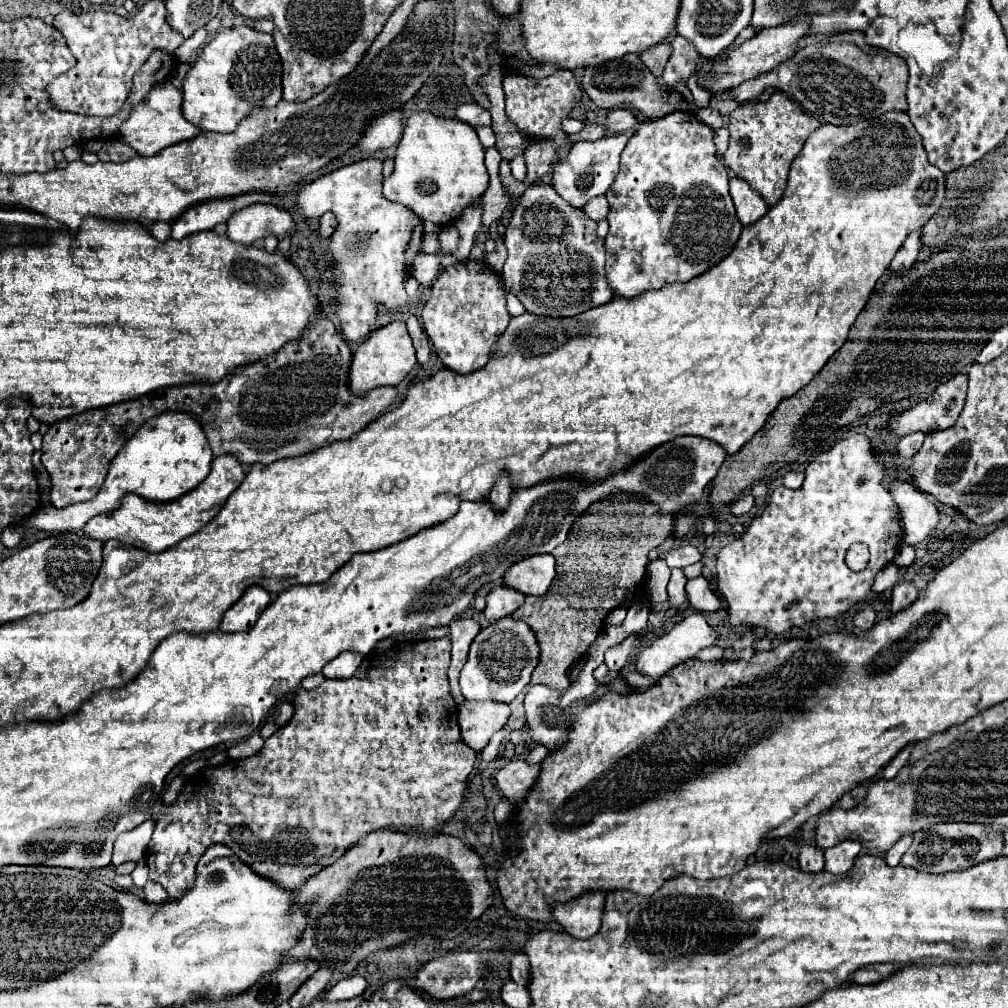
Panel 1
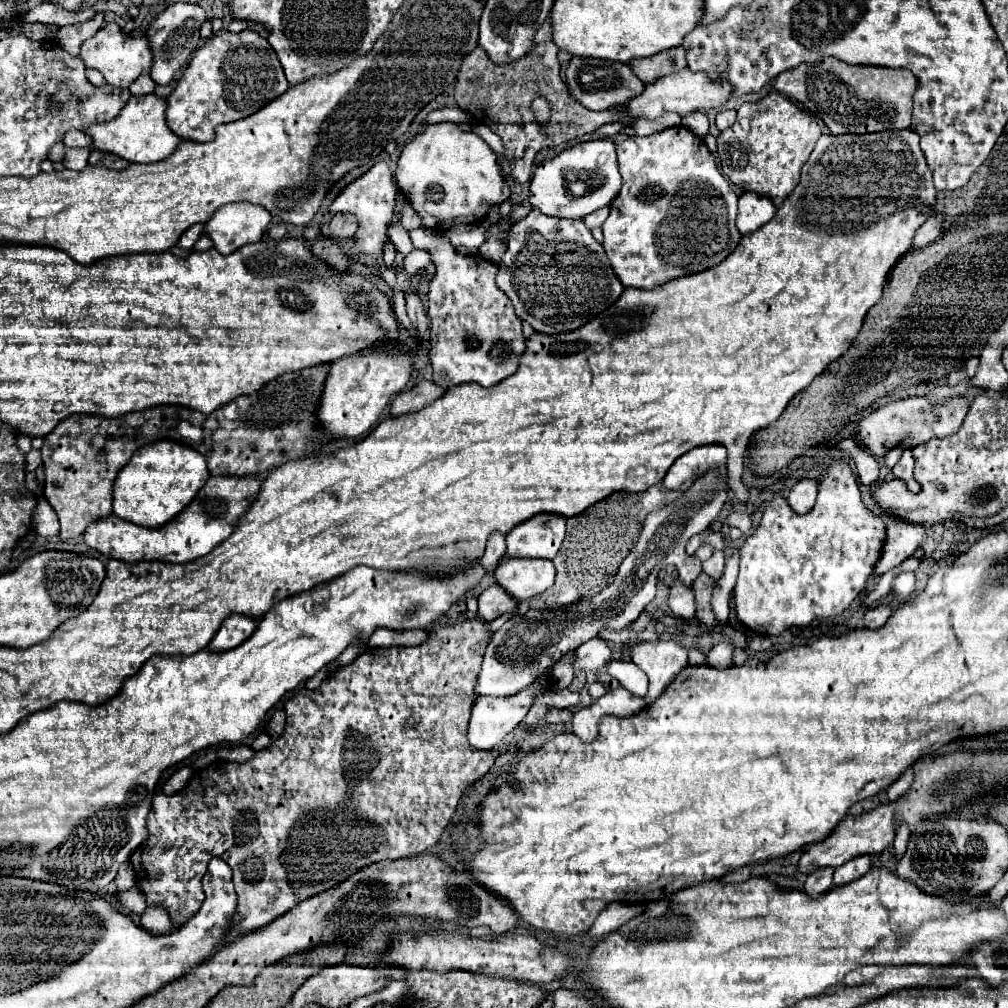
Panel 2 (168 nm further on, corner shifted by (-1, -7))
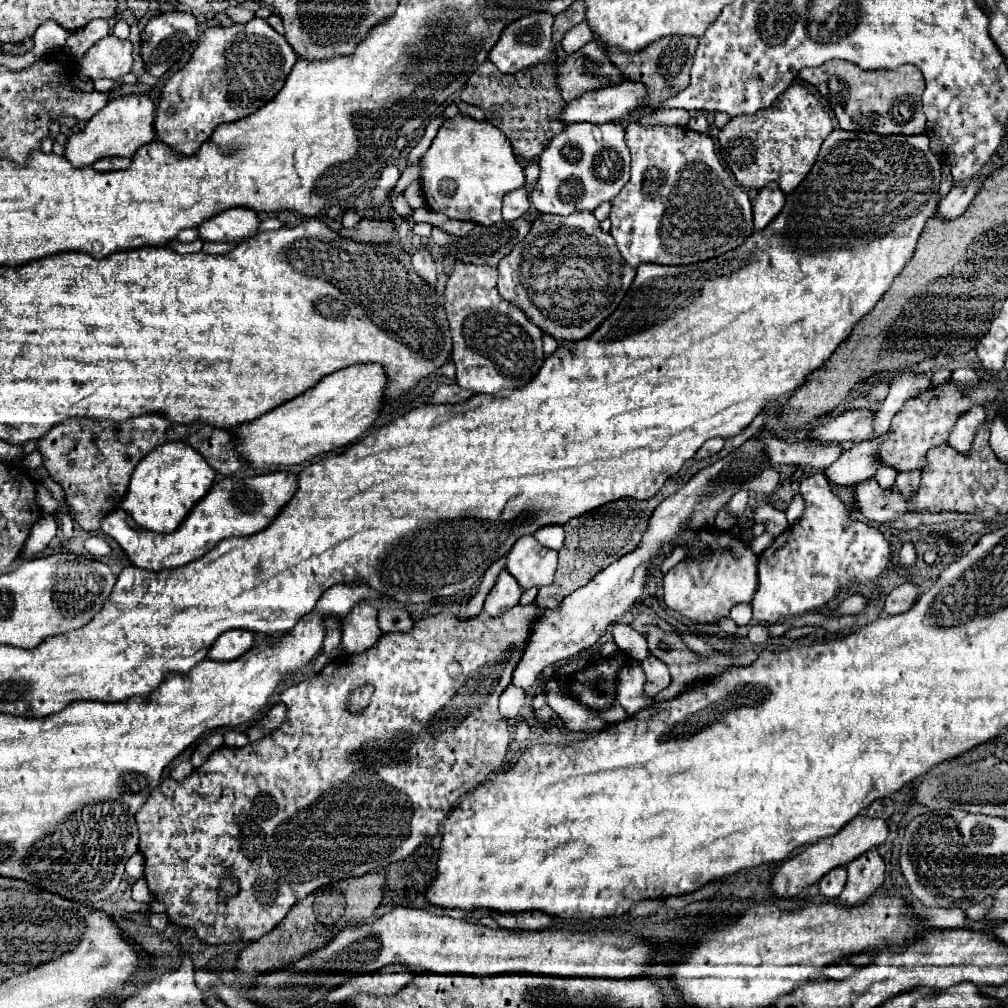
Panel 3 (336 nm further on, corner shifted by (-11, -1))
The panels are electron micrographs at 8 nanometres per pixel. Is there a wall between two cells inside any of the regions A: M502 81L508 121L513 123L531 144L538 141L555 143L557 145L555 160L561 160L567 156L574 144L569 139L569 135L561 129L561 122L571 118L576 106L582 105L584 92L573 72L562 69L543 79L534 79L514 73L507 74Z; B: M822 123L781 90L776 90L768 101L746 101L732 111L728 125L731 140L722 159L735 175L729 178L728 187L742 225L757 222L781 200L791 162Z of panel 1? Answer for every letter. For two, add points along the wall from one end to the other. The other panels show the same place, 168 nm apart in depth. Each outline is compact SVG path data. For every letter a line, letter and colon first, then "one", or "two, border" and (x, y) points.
A: one
B: two, border (735, 176), (742, 178), (769, 207)

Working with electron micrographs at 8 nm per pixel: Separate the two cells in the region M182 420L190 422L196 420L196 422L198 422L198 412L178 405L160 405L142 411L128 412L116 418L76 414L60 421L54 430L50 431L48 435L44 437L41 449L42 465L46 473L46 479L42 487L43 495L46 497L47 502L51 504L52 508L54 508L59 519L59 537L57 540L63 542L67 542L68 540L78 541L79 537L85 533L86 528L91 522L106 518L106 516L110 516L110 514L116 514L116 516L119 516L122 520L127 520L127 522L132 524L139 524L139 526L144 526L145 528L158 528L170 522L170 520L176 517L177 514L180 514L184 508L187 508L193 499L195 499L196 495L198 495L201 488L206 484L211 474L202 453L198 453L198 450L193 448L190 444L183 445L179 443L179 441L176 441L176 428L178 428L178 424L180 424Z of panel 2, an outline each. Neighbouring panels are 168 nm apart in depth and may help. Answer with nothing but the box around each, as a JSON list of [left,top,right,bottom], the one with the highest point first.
[[42,405,198,542],[113,440,211,528]]

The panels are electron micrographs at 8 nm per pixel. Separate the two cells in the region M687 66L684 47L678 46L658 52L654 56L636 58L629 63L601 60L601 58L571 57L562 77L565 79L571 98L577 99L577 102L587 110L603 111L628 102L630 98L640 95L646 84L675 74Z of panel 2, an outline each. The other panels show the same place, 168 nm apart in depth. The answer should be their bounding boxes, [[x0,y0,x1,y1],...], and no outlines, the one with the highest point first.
[[628,46,688,85],[562,57,645,111]]

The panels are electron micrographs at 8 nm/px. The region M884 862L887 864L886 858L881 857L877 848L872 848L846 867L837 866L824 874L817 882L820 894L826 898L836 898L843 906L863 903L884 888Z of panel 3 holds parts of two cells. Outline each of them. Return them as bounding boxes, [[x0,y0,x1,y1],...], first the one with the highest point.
[[837,848,884,906],[819,866,847,898]]

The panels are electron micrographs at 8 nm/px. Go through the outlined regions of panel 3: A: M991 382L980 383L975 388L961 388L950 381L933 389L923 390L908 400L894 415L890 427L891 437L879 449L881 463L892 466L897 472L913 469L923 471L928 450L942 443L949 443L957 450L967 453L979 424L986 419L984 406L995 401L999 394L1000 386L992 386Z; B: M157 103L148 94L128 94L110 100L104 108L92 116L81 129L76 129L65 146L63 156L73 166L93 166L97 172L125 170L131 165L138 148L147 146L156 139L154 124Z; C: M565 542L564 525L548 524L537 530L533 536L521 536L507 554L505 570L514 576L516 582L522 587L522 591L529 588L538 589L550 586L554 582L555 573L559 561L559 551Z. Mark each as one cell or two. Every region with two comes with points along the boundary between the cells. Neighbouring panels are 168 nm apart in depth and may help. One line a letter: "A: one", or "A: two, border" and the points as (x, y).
A: two, border (983, 406), (975, 402), (955, 420), (948, 432), (947, 439), (949, 442)
B: two, border (131, 158), (111, 155), (100, 157), (90, 164)
C: two, border (533, 537), (544, 546), (558, 551)

